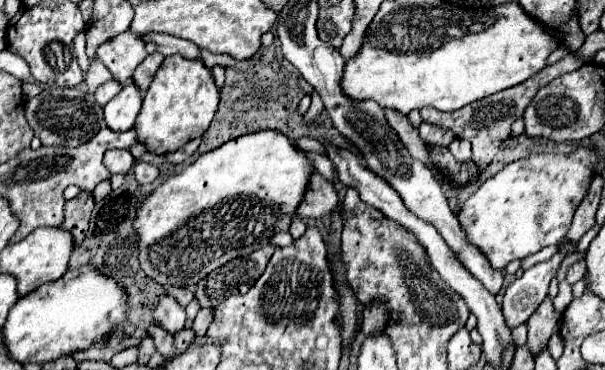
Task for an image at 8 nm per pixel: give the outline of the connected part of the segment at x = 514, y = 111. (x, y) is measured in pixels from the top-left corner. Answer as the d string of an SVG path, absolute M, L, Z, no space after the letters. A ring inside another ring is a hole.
M569 54L563 60L559 60L551 66L545 66L543 72L537 72L535 76L531 76L531 80L525 80L523 84L517 84L515 88L507 88L507 92L491 94L491 96L487 96L487 100L475 100L475 104L467 104L467 108L459 108L459 112L439 112L435 108L423 108L421 116L429 124L451 130L461 140L469 140L473 146L473 162L477 164L479 170L485 170L491 164L491 160L495 158L495 154L499 152L499 146L503 144L503 140L509 138L511 124L523 116L525 108L529 106L529 102L533 100L537 90L547 86L557 76L577 70L581 64L585 64L585 62L581 62L573 54Z

